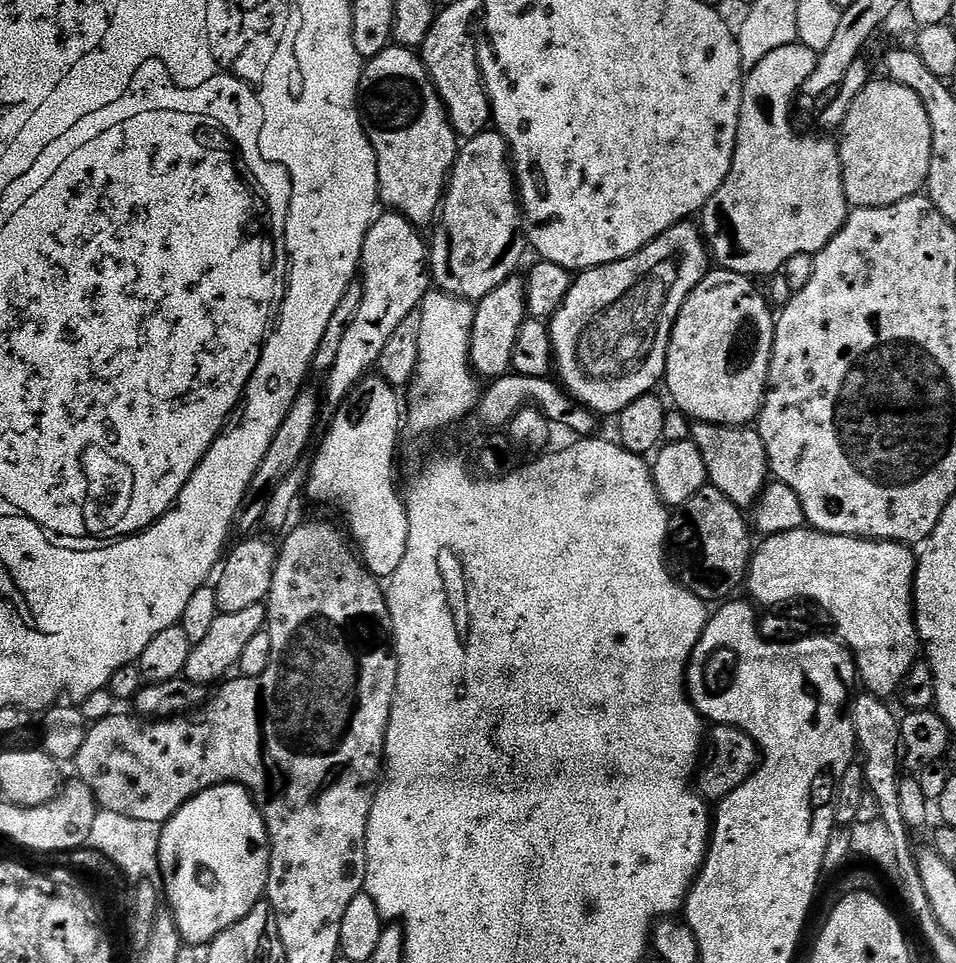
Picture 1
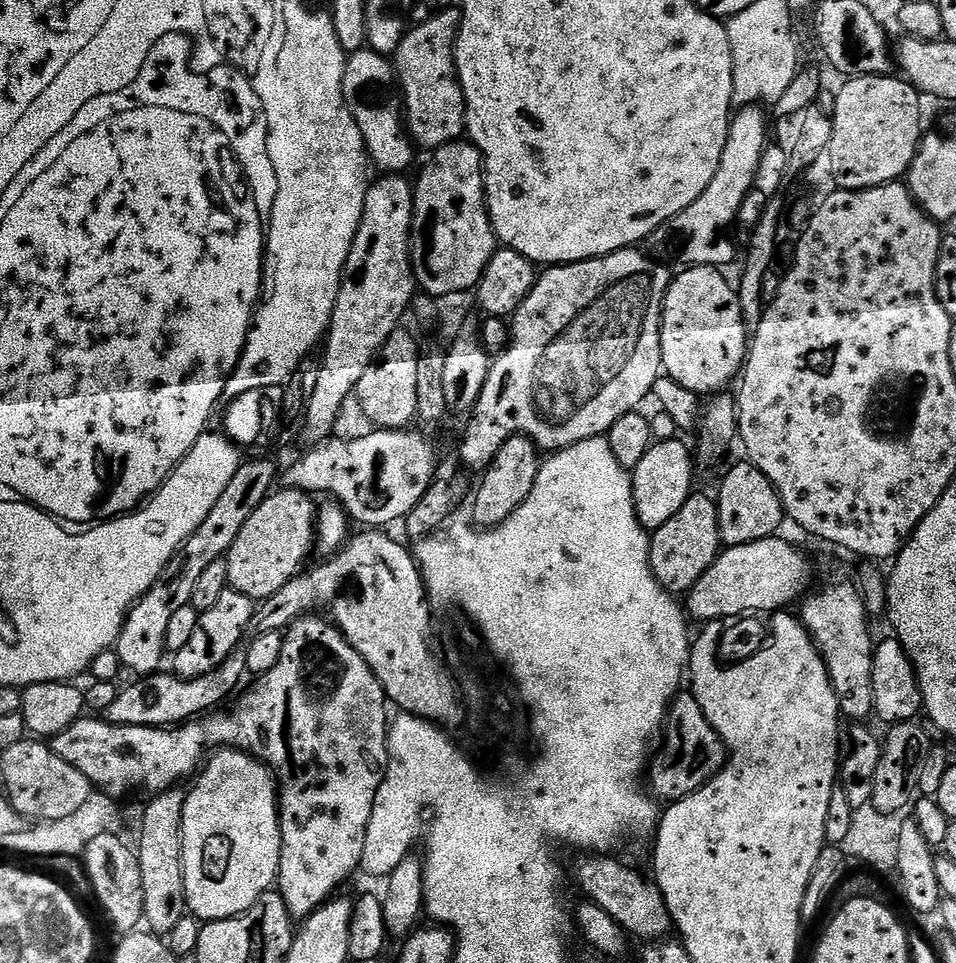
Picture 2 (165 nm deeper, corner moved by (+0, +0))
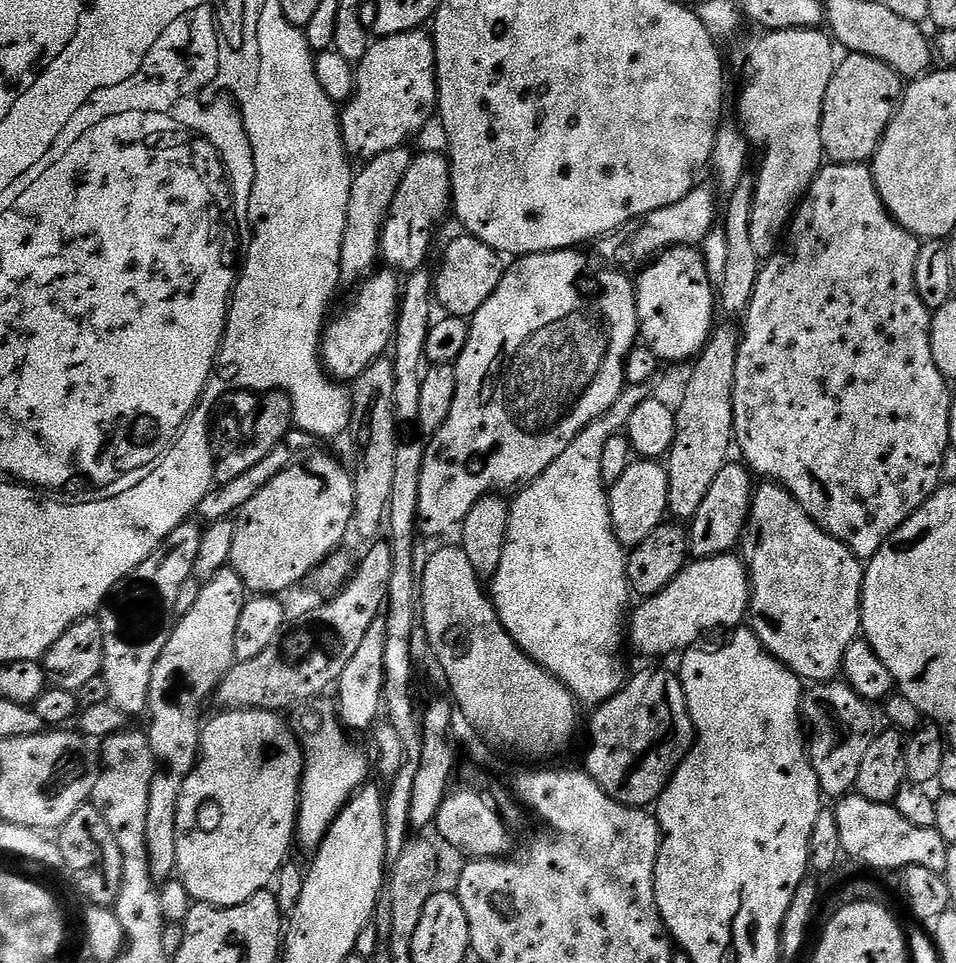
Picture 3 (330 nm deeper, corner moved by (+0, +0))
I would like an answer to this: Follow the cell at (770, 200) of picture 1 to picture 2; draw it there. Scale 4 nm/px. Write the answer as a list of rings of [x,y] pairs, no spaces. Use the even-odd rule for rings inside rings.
[[[744,106],[733,115],[728,125],[726,150],[722,150],[722,162],[718,166],[718,174],[714,174],[714,182],[706,186],[698,202],[686,206],[686,210],[668,221],[663,229],[666,255],[676,260],[684,259],[683,263],[688,266],[725,266],[735,258],[735,246],[720,235],[735,222],[748,191],[753,191],[760,159],[770,140],[760,112],[763,111],[759,107]]]

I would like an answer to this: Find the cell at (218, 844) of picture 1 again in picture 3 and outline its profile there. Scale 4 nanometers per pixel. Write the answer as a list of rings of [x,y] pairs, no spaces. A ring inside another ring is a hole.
[[[234,709],[217,711],[212,721],[203,725],[200,734],[200,759],[196,761],[196,769],[186,778],[182,786],[182,794],[178,798],[178,862],[176,870],[178,878],[186,886],[186,890],[197,904],[208,904],[212,908],[233,908],[250,899],[255,892],[263,892],[277,879],[277,873],[289,859],[288,851],[294,848],[296,835],[296,812],[300,808],[300,783],[304,773],[304,752],[296,733],[292,731],[289,721],[275,711],[262,709]]]

